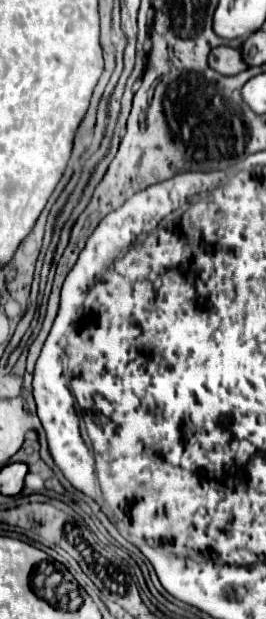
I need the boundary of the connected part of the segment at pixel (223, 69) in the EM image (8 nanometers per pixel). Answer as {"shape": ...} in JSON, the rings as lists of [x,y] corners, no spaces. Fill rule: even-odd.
{"shape":[[[216,47],[212,49],[212,55],[208,55],[210,67],[220,75],[238,75],[246,69],[240,51],[232,47]]]}

